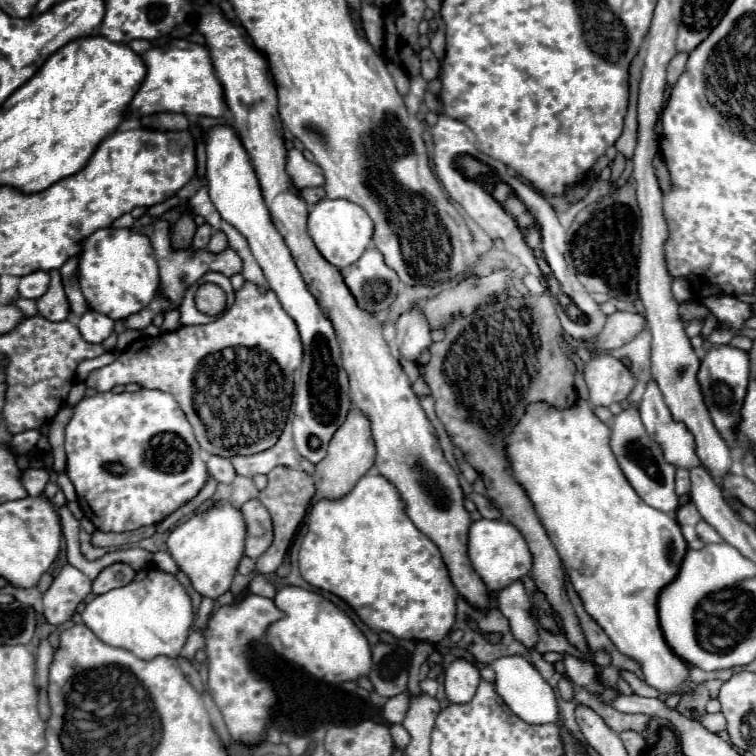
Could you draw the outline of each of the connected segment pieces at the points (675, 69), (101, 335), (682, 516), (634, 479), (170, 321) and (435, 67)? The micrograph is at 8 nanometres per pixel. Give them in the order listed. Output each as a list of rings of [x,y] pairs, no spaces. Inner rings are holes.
[[[677,53],[677,57],[673,57],[673,59],[671,59],[669,69],[667,69],[667,81],[669,81],[671,85],[673,85],[673,83],[677,83],[677,79],[681,77],[681,73],[685,71],[687,59],[689,59],[689,55],[687,55],[687,53]]]
[[[87,311],[77,321],[77,327],[79,327],[83,339],[89,343],[103,343],[113,333],[113,325],[115,325],[113,319],[105,317],[103,313],[97,313],[97,311]]]
[[[687,503],[677,509],[677,521],[679,525],[697,525],[701,521],[701,515],[697,513],[697,507],[693,503]]]
[[[629,405],[621,409],[621,413],[613,415],[611,423],[611,439],[609,439],[611,451],[631,483],[631,487],[637,491],[637,495],[651,507],[659,511],[675,511],[677,509],[677,495],[675,495],[675,465],[669,465],[661,453],[661,447],[657,441],[645,433],[645,425],[641,425],[641,415],[637,413],[637,405]]]
[[[177,307],[171,309],[171,311],[167,311],[167,313],[165,313],[165,321],[163,321],[163,325],[161,325],[161,331],[163,331],[163,333],[175,331],[175,329],[181,325],[179,319],[181,319],[181,313],[179,313]]]
[[[425,47],[421,51],[421,77],[425,81],[433,81],[439,77],[439,69],[441,69],[441,65],[439,65],[437,57],[433,55],[433,51],[429,47]]]

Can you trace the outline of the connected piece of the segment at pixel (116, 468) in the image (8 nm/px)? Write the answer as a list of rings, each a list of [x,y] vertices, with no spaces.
[[[139,389],[135,393],[97,393],[85,397],[75,405],[75,413],[65,429],[65,451],[67,475],[77,491],[79,507],[101,531],[121,533],[159,523],[191,501],[207,481],[207,465],[199,457],[193,429],[175,397],[165,391]]]

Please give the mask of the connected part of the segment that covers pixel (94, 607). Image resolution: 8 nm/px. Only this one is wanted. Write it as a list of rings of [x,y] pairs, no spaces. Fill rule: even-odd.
[[[149,567],[137,571],[129,585],[111,589],[105,595],[97,595],[85,605],[81,619],[107,645],[123,647],[145,661],[159,655],[175,659],[187,643],[193,625],[193,605],[185,587],[173,573]]]

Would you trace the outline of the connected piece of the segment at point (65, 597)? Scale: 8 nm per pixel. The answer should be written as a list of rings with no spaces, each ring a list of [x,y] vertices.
[[[65,565],[43,595],[43,615],[51,625],[71,619],[77,605],[91,593],[91,579],[73,565]]]

